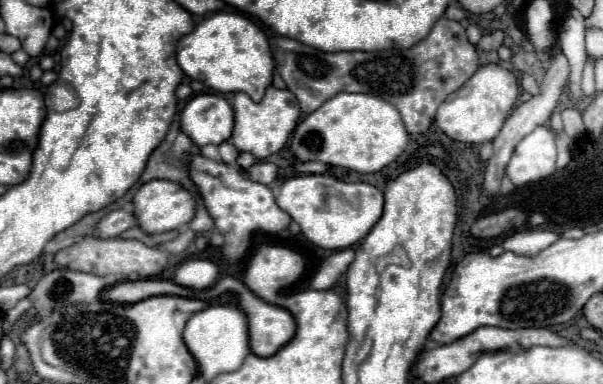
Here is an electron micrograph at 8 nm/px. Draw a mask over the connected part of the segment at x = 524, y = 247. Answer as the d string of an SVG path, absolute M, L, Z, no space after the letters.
M527 228L527 230L519 230L511 236L505 238L503 248L511 250L513 254L523 254L523 256L533 256L541 250L545 250L547 246L551 246L559 236L551 230L539 230L539 228Z

